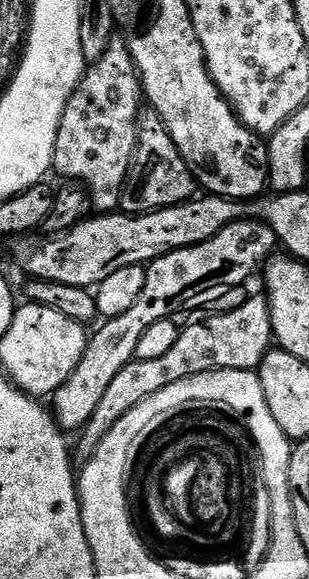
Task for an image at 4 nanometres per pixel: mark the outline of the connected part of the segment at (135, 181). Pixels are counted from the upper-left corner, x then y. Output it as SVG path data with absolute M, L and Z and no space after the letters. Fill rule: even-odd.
M146 107L137 123L138 146L122 185L121 212L131 215L152 213L155 209L167 209L181 201L191 200L196 193L194 175L184 163L180 151L176 151L176 143L172 143L168 127L164 127L164 119L160 119L154 109Z

